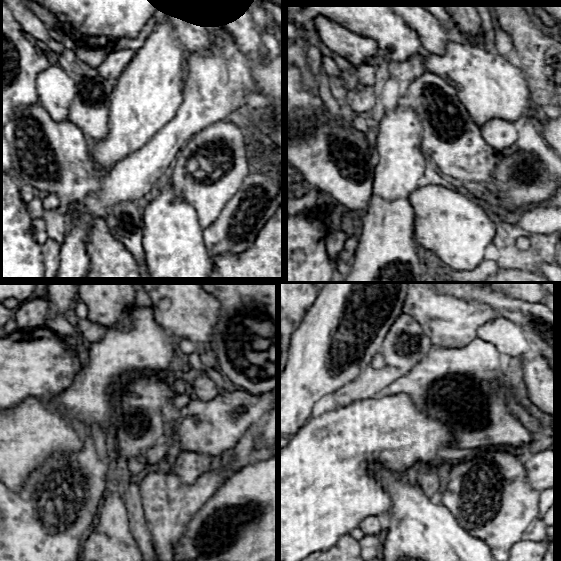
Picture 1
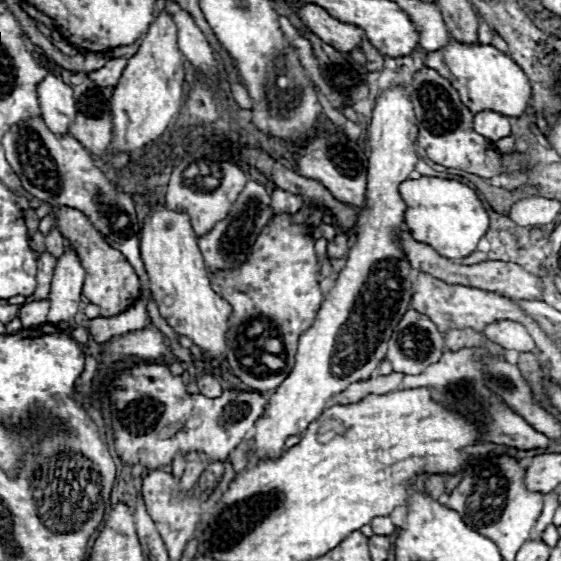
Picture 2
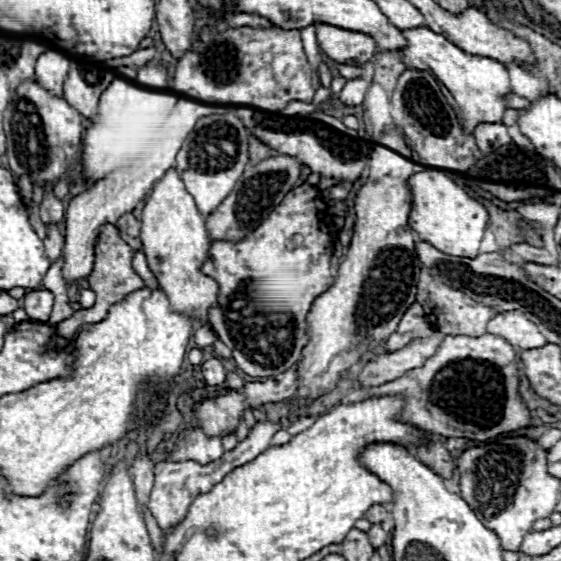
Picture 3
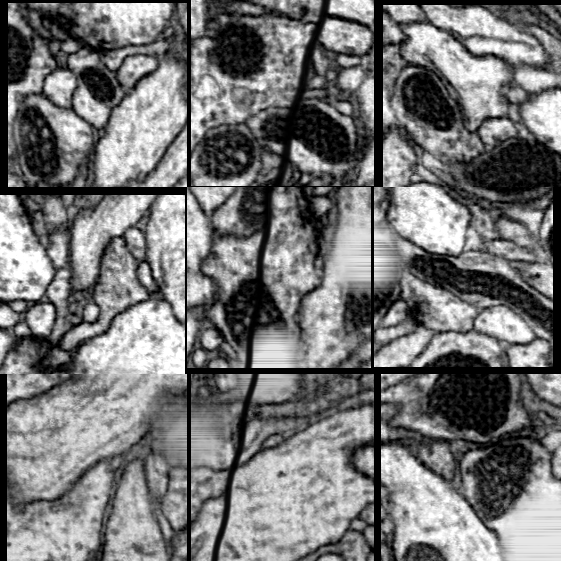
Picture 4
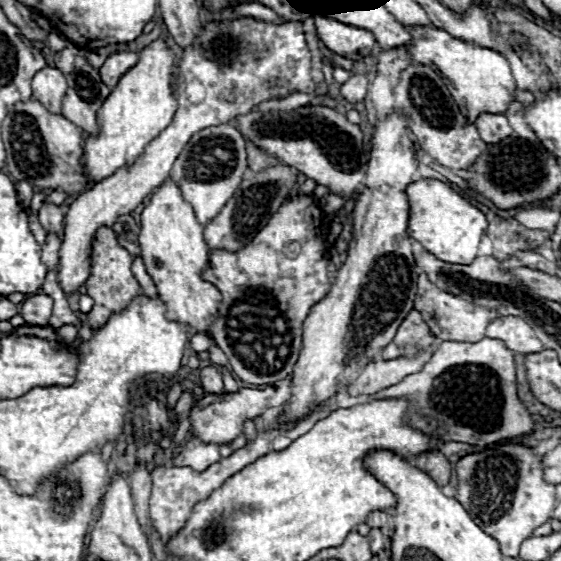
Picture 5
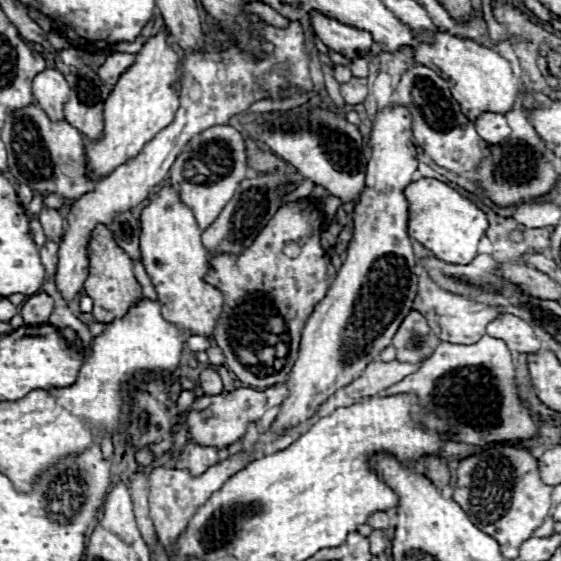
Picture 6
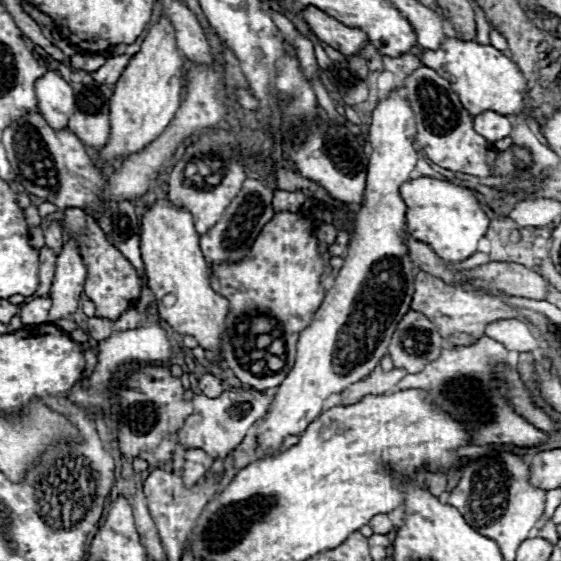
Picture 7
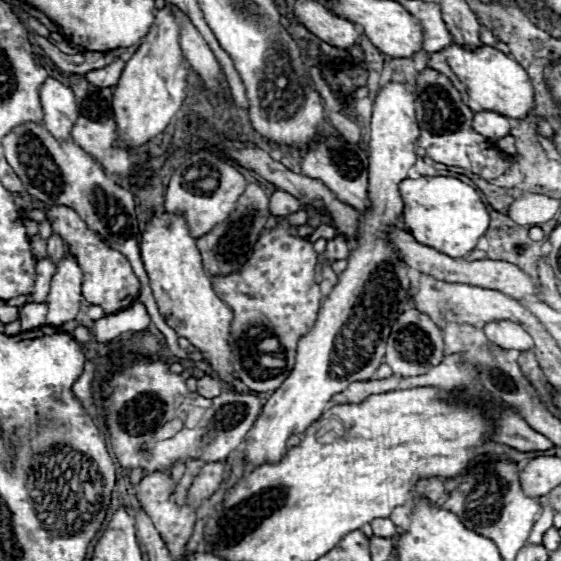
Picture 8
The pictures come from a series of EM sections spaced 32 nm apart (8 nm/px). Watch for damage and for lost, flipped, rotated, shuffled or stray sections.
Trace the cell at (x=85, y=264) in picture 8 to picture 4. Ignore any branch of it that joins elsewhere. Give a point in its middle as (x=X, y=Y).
(x=118, y=288)

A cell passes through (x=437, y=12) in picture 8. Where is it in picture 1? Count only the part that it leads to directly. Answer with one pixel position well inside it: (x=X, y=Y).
(x=434, y=38)

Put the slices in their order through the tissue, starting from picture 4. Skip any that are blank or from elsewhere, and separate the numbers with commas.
4, 3, 5, 6, 1, 7, 2, 8

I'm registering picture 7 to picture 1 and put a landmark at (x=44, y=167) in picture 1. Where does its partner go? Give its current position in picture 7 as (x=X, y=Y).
(x=41, y=171)

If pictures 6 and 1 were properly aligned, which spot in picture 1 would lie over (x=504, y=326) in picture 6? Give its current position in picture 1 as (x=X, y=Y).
(x=495, y=329)

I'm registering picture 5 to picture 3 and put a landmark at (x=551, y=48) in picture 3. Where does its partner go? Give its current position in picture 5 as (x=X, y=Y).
(x=553, y=41)

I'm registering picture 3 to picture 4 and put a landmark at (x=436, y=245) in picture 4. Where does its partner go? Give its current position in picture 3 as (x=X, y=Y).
(x=453, y=248)

